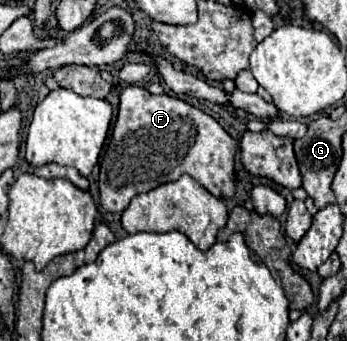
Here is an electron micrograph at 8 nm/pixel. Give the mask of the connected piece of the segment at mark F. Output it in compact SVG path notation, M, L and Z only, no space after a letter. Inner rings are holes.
M127 86L119 96L119 114L101 160L101 206L109 212L123 212L135 194L149 192L183 174L193 176L217 198L231 198L235 194L235 154L237 140L203 110L175 96L153 96L145 88Z

